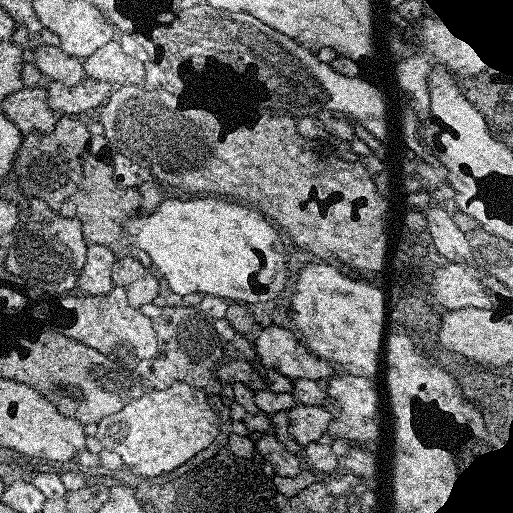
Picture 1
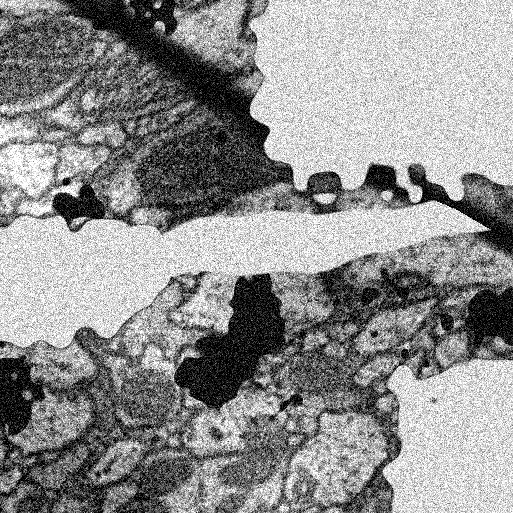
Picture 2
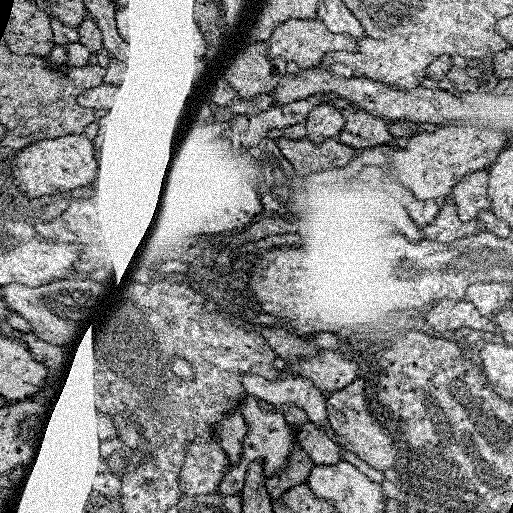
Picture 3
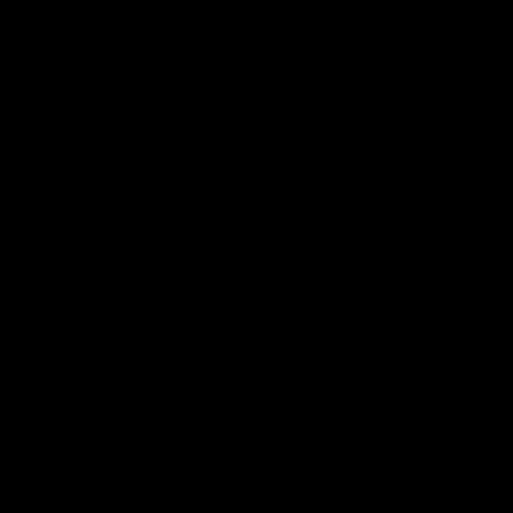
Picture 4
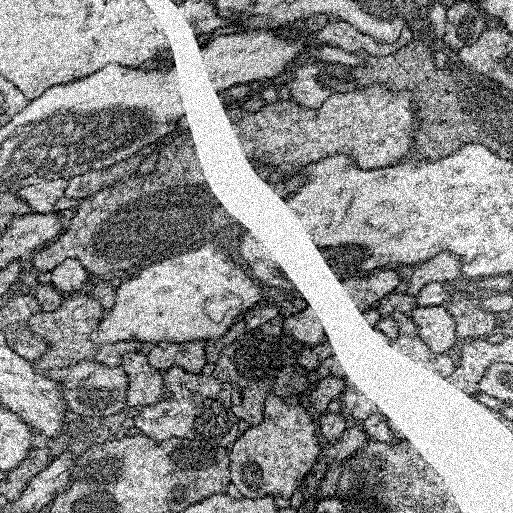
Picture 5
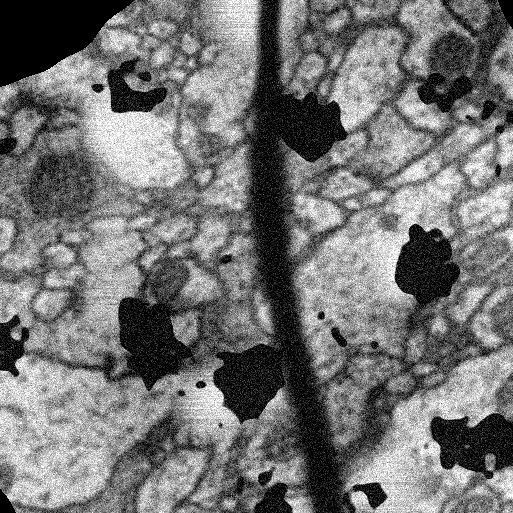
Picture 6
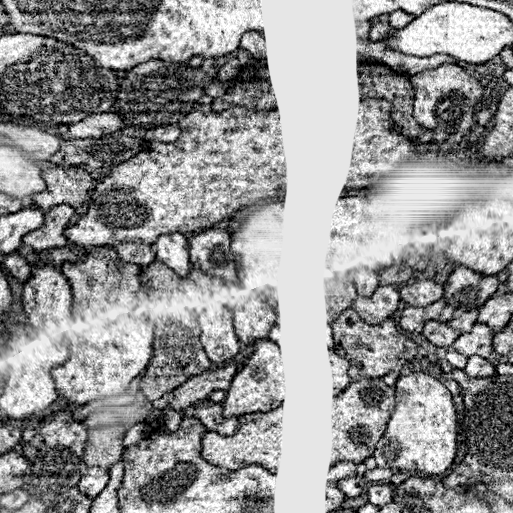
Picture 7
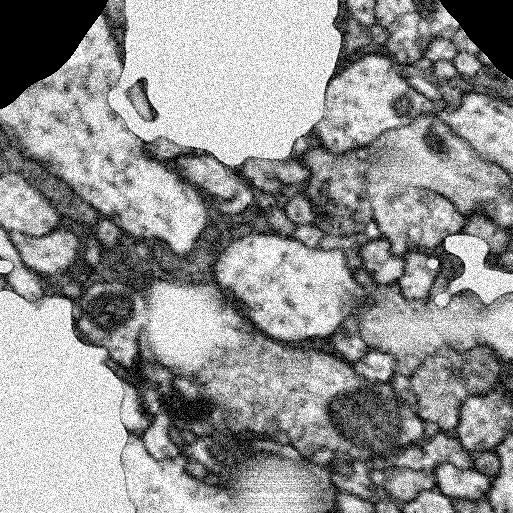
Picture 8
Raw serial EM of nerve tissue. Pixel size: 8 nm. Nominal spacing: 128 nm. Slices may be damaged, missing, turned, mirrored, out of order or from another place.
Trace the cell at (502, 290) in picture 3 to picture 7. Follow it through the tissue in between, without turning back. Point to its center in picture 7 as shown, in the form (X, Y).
(51, 236)

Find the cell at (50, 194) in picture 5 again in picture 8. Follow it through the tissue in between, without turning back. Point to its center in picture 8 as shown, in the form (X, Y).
(390, 512)

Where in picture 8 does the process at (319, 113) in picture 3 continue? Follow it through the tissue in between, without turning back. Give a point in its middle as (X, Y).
(384, 266)

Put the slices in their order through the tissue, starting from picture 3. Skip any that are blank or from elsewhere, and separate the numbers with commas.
3, 6, 7, 8, 1, 2, 5

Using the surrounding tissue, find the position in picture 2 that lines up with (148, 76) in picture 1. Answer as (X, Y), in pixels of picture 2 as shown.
(117, 142)

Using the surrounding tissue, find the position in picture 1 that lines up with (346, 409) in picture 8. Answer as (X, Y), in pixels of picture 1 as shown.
(162, 134)

